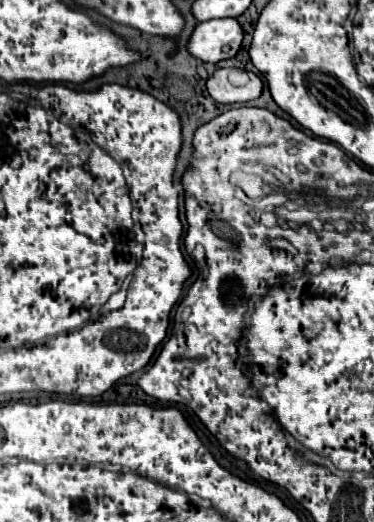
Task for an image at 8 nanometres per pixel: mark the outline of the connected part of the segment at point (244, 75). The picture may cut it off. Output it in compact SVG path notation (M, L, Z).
M225 67L207 79L207 91L217 103L247 103L261 95L263 81L251 71Z

